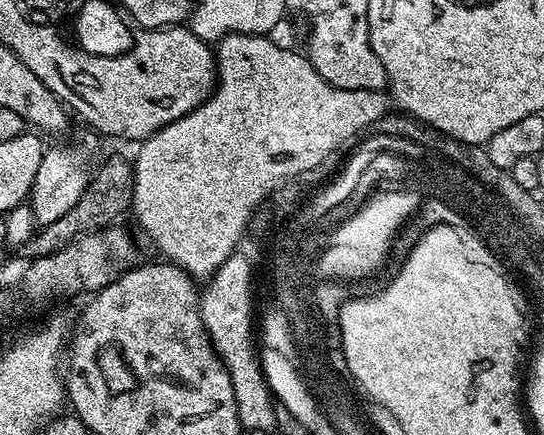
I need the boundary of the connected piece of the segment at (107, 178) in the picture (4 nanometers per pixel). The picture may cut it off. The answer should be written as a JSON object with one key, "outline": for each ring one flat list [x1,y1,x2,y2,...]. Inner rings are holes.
{"outline":[[110,158,103,166,95,169,88,188,80,196,76,208,60,216,60,220,52,220,52,224,38,226,31,238,20,247,20,254,26,260,43,258,52,252,60,252,68,243,82,235,83,232,96,230,119,221,122,213,131,209,134,201,134,167,129,161,122,158]]}

